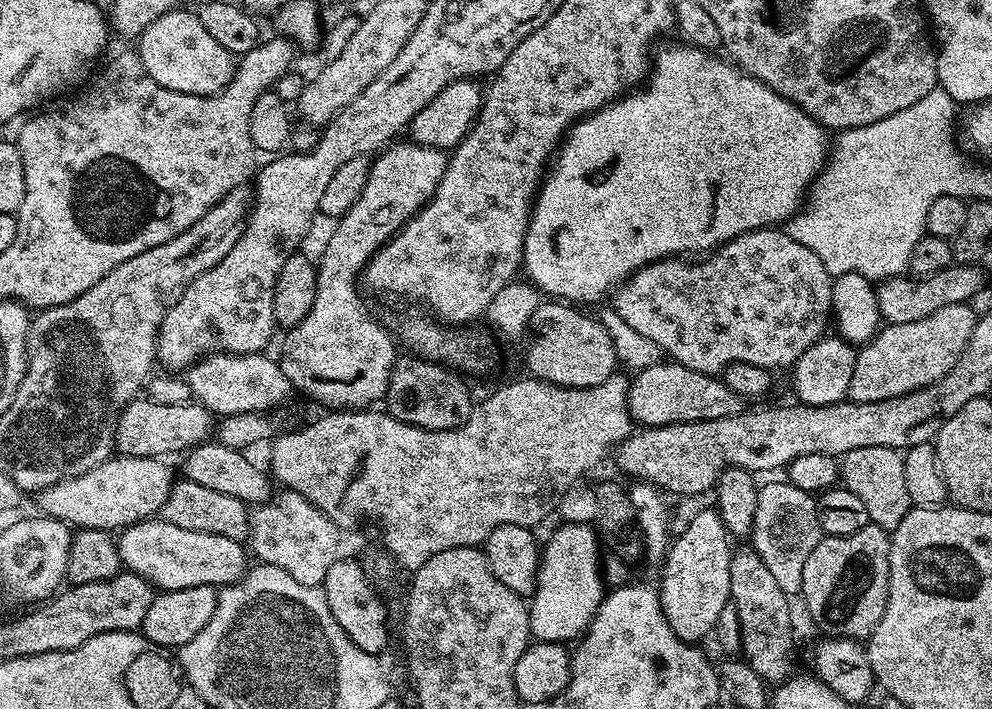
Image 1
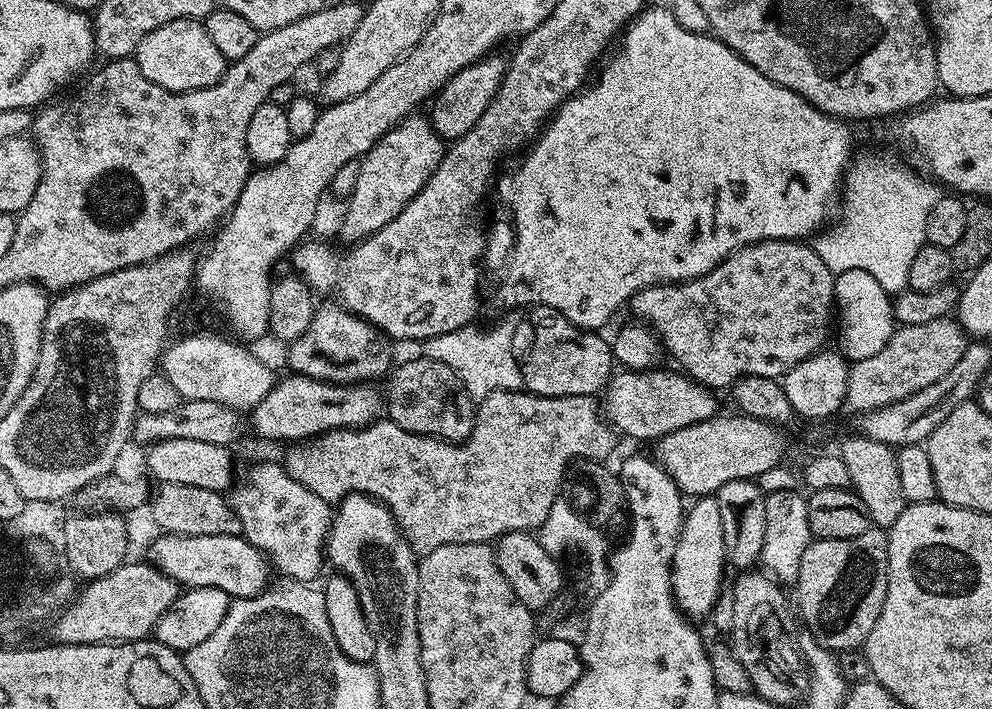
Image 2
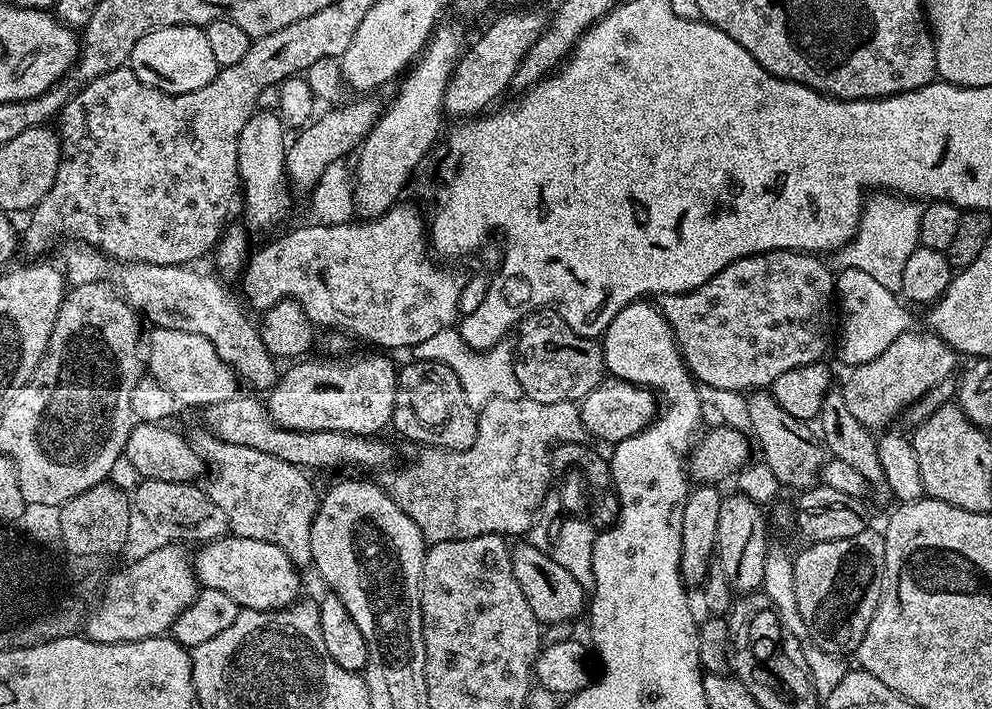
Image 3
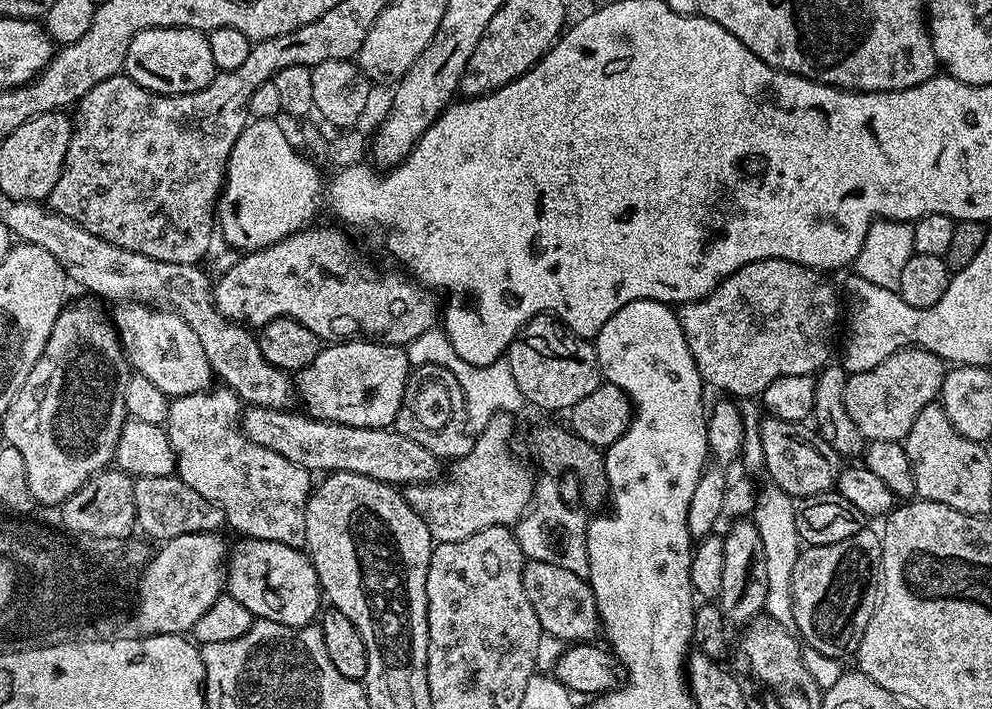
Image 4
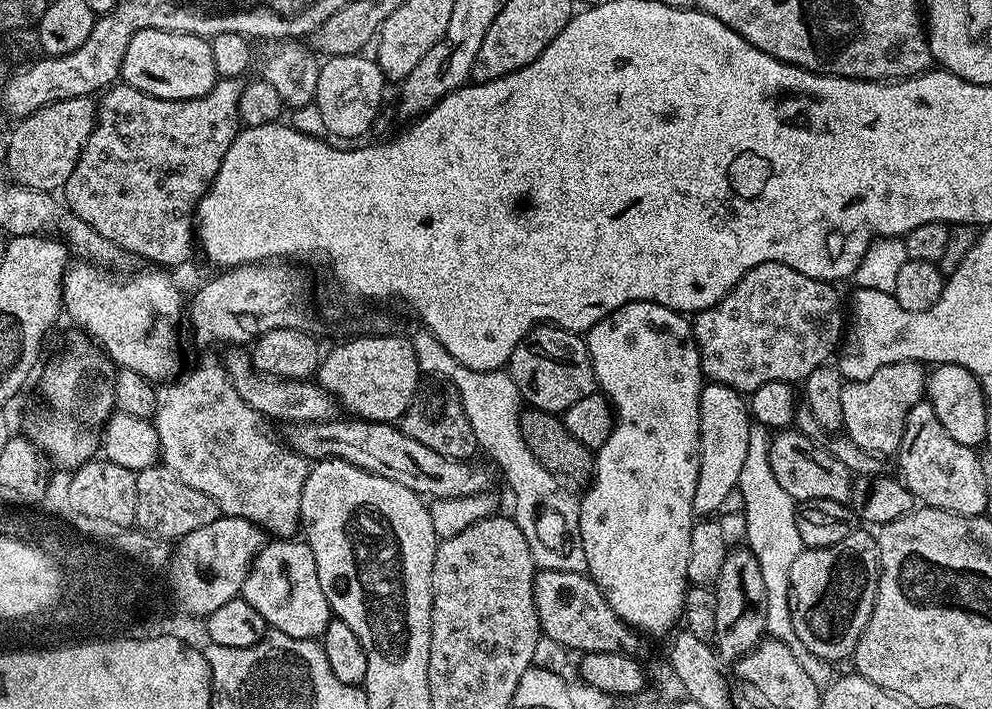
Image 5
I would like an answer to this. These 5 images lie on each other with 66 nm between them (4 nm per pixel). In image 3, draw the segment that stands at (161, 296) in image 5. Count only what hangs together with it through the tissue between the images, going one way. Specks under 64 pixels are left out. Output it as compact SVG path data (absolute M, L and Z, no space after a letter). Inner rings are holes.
M153 327L152 333L146 336L146 368L147 371L170 394L174 394L177 405L189 404L197 410L223 400L231 400L237 395L238 377L235 370L222 358L218 358L218 350L210 346L202 334L183 332L177 328Z

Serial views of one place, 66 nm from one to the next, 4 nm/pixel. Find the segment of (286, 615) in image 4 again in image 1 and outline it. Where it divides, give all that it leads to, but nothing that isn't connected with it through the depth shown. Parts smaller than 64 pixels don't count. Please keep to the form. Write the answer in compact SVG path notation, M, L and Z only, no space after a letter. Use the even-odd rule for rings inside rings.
M149 518L128 525L119 533L118 547L120 563L127 571L138 574L165 592L207 584L235 584L250 564L249 553L241 541L222 538L218 534L202 534L198 530L182 530L182 526L174 526L162 518Z

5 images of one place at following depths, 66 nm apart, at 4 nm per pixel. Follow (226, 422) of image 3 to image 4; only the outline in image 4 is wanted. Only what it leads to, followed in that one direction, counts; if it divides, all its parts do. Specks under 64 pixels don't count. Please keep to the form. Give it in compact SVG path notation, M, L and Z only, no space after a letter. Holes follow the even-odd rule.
M282 408L243 409L240 426L246 438L290 458L294 466L302 466L313 474L349 472L374 478L383 484L407 486L409 484L431 484L441 479L442 461L430 454L426 446L418 446L414 438L406 438L402 433L390 428L363 428L362 426L342 426L338 422L316 420L303 411Z

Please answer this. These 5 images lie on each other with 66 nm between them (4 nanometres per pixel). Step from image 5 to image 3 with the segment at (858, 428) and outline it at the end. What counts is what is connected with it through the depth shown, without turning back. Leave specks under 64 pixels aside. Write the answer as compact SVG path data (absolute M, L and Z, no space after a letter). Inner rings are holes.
M916 331L903 332L882 350L882 354L878 354L878 358L851 369L852 377L842 385L842 391L850 414L854 414L862 426L873 430L887 429L895 416L897 419L918 398L953 375L958 353L935 332Z

